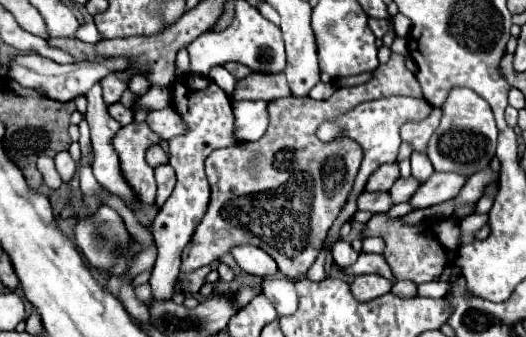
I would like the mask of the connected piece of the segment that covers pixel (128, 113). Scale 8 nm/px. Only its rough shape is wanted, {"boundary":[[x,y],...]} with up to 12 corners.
{"boundary":[[123,103],[109,105],[109,113],[119,125],[133,123],[135,113]]}

